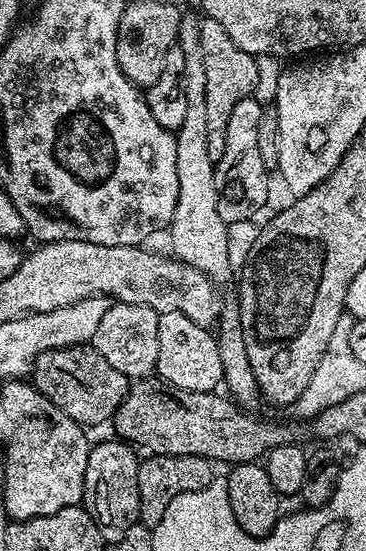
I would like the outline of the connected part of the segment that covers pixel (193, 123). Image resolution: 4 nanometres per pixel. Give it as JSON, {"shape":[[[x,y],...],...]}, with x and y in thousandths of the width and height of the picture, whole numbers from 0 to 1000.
{"shape":[[[503,36],[489,49],[484,87],[505,93],[505,216],[478,243],[484,260],[484,376],[462,410],[475,465],[516,485],[538,485],[577,510],[607,514],[631,495],[631,452],[620,446],[626,412],[593,390],[593,332],[587,330],[587,294],[571,289],[571,229],[560,201],[560,114],[544,91],[544,49],[527,36]]]}

